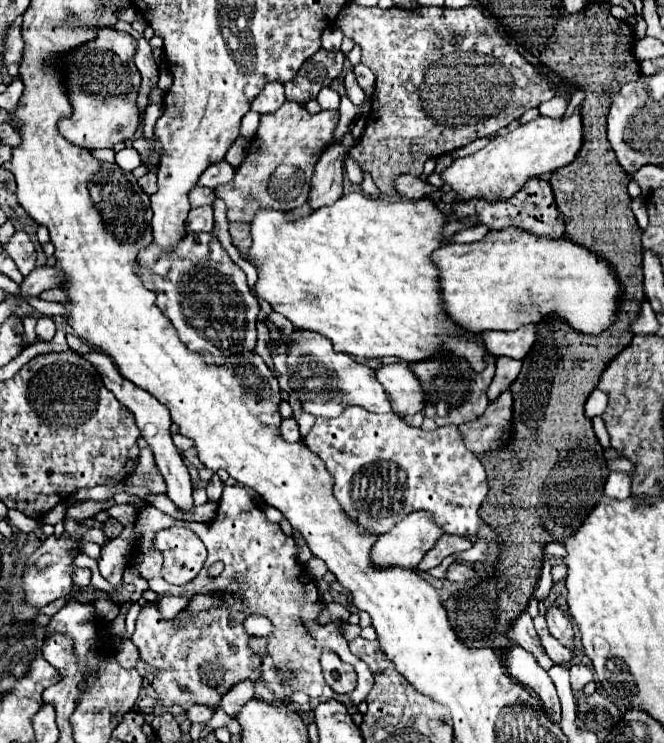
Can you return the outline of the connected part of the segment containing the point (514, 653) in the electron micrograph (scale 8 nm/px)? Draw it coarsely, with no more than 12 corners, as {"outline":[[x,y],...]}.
{"outline":[[517,642],[499,650],[507,672],[561,714],[547,670]]}

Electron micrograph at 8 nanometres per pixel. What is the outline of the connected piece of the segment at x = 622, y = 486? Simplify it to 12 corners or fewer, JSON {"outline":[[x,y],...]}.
{"outline":[[611,472],[605,494],[611,498],[631,496],[631,474]]}

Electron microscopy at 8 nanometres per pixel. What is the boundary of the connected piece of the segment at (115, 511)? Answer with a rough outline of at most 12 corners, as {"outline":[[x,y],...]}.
{"outline":[[114,505],[107,512],[125,526],[133,526],[128,513],[138,513],[131,505]]}

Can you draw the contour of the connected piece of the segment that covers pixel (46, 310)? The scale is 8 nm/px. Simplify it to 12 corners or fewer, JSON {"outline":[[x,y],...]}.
{"outline":[[29,298],[29,304],[43,316],[63,316],[57,302]]}

